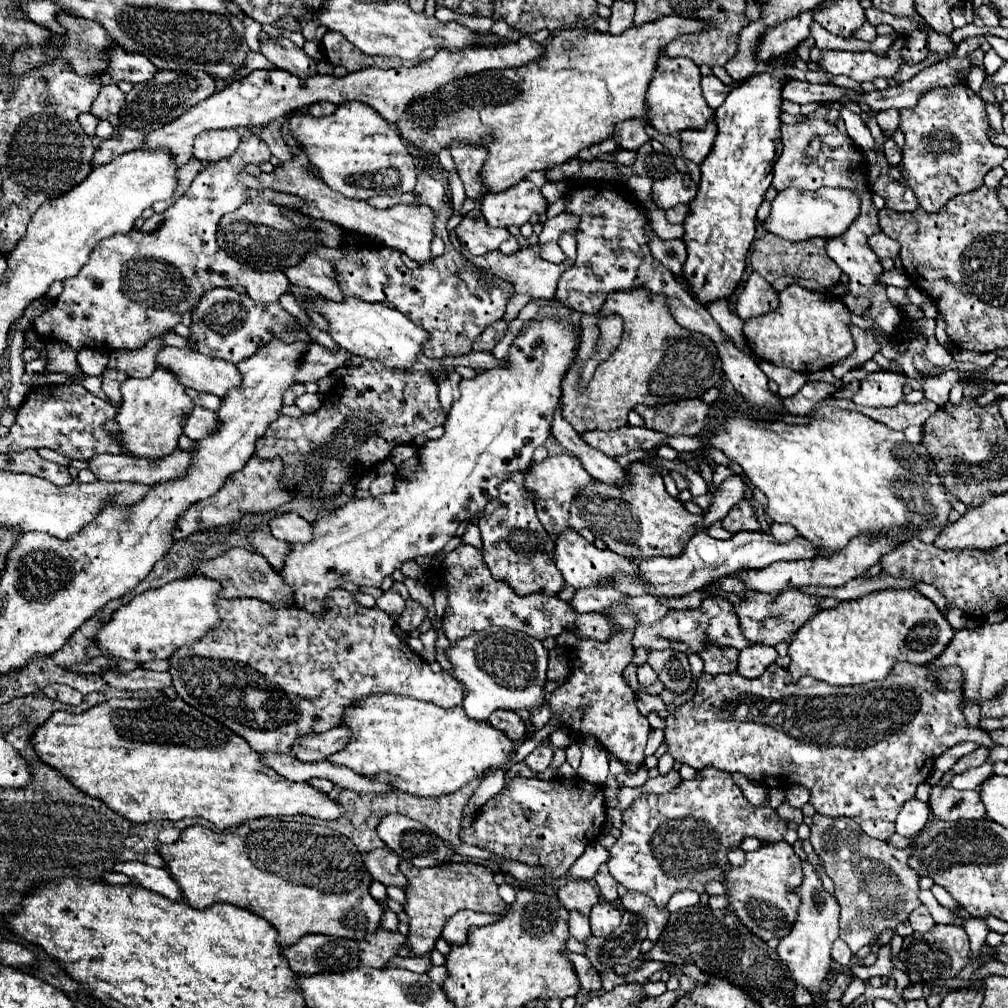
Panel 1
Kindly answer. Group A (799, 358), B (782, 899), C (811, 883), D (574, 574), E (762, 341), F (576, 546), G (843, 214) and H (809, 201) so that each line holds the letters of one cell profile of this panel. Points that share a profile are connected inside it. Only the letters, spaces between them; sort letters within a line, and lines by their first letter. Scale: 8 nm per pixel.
A E
B
C
D F
G H

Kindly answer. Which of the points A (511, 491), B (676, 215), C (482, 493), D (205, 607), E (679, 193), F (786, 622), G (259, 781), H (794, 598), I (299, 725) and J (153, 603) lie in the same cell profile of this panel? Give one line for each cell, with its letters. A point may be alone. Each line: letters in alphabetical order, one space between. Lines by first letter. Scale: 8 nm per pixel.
A
B
C
D J
E
F H
G
I

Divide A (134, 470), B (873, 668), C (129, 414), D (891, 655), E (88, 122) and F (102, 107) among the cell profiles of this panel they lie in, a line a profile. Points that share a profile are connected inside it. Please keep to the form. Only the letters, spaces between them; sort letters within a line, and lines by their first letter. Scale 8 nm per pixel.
A
B D
C
E
F

